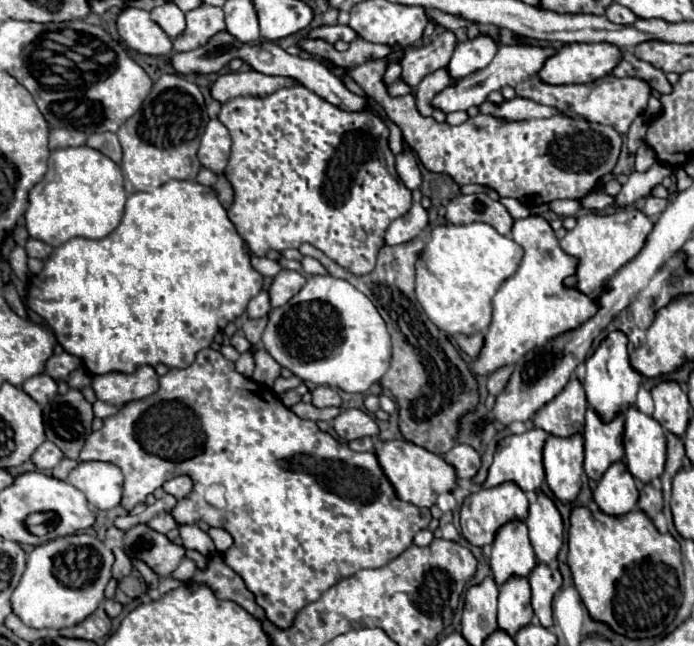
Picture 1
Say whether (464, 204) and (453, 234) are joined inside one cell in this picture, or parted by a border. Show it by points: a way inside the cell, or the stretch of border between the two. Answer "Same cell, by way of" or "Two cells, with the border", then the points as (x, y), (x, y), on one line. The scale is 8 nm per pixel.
Two cells, with the border (444, 222), (446, 224), (453, 225), (487, 223), (487, 225), (492, 225), (501, 235), (505, 235), (505, 237), (510, 236)

